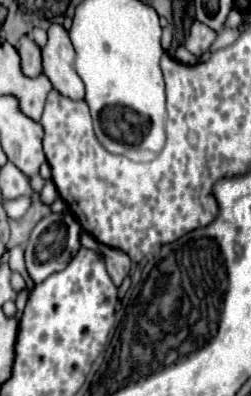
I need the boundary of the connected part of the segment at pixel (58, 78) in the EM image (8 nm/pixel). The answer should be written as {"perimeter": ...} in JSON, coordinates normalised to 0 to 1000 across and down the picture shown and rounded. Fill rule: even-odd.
{"perimeter":[[[251,66],[195,71],[195,101],[171,116],[171,187],[203,202],[211,222],[267,247],[331,253],[339,217],[299,182],[299,126]]]}

